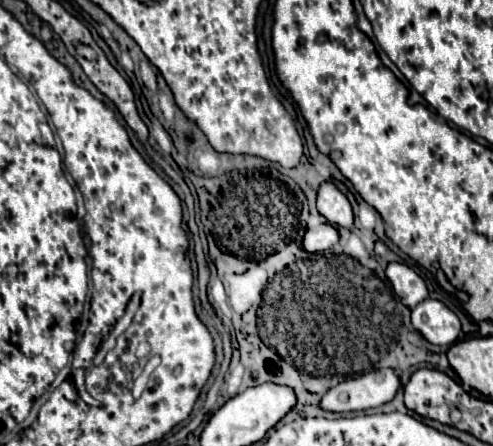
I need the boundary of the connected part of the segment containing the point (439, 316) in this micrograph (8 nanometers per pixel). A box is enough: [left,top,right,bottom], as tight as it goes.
[411,298,461,346]

